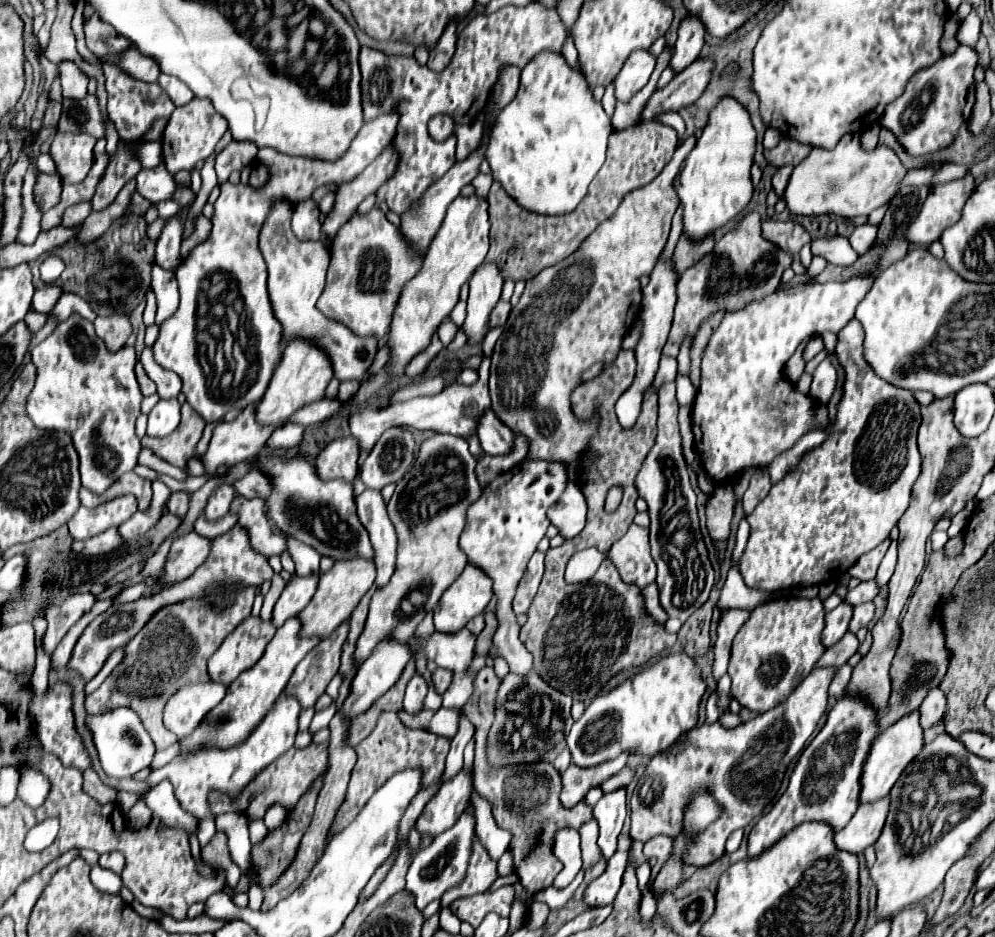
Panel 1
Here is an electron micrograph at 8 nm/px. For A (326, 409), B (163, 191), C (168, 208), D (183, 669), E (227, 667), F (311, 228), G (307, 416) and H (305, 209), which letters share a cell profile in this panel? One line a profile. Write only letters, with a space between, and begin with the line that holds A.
A G
B
C
D
E
F H

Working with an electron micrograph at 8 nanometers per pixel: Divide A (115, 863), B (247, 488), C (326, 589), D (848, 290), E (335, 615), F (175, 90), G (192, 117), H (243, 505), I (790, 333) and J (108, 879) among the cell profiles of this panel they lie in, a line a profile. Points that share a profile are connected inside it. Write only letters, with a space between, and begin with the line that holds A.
A
B
C E
D I
F
G
H
J

